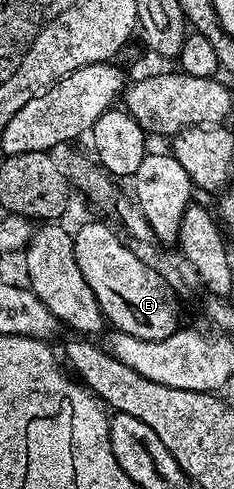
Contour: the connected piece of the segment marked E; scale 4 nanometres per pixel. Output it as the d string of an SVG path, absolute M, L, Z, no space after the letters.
M87 222L73 234L77 268L81 268L81 276L85 276L85 284L93 288L93 296L97 296L97 304L101 308L104 319L112 322L115 330L125 332L129 336L137 336L141 340L165 340L173 331L180 329L181 322L175 315L175 294L171 286L151 266L146 266L109 227L103 222Z

